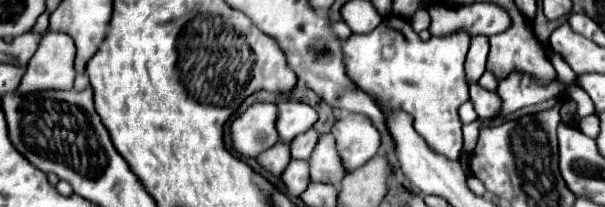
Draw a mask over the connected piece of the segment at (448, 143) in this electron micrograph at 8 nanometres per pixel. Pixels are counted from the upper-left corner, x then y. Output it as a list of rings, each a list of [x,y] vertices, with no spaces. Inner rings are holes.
[[[389,16],[385,18],[383,24],[379,24],[371,34],[353,34],[349,40],[343,42],[343,54],[345,54],[345,66],[347,74],[361,90],[365,90],[373,100],[377,102],[379,108],[389,106],[389,110],[405,110],[413,114],[415,118],[415,130],[431,150],[437,154],[449,158],[449,160],[459,160],[461,150],[463,150],[463,134],[461,134],[461,120],[459,120],[459,106],[469,100],[469,90],[467,90],[467,80],[465,80],[465,54],[469,46],[469,34],[467,32],[453,32],[449,36],[433,36],[429,42],[421,42],[421,38],[413,32],[407,20],[399,16]]]

